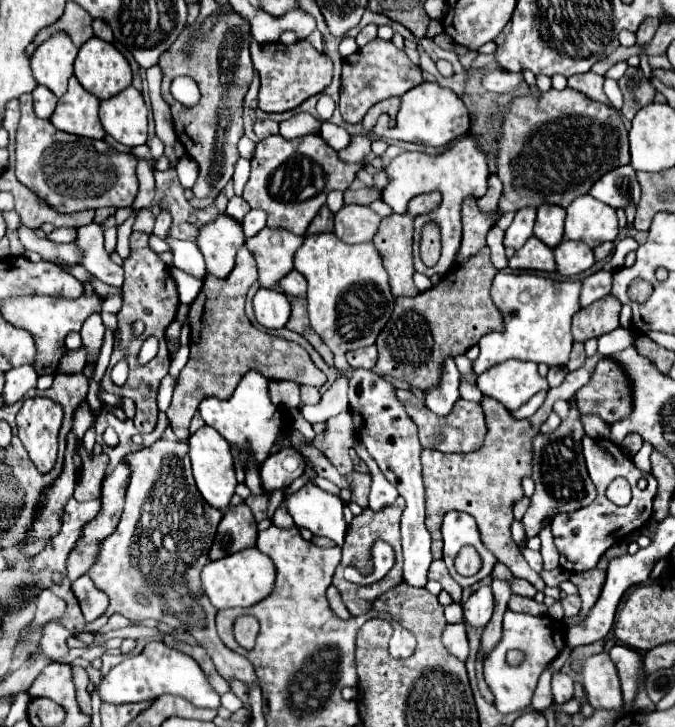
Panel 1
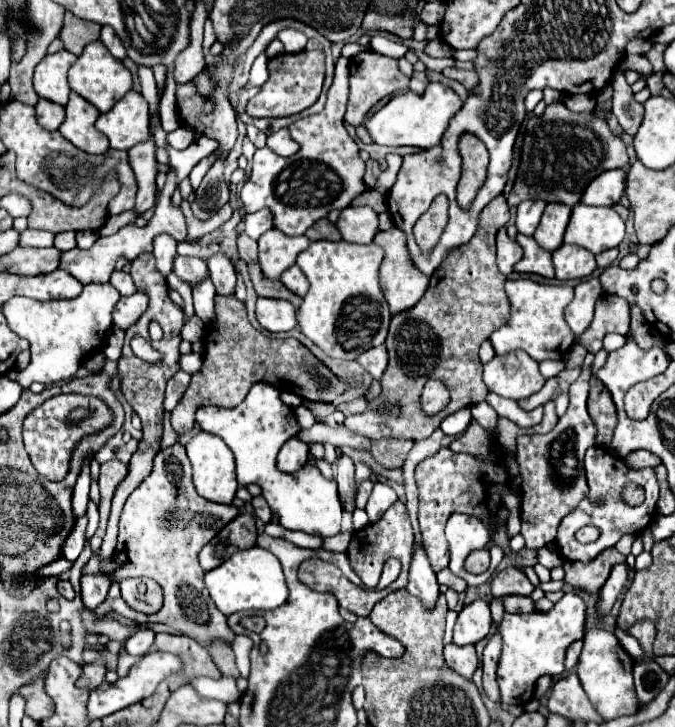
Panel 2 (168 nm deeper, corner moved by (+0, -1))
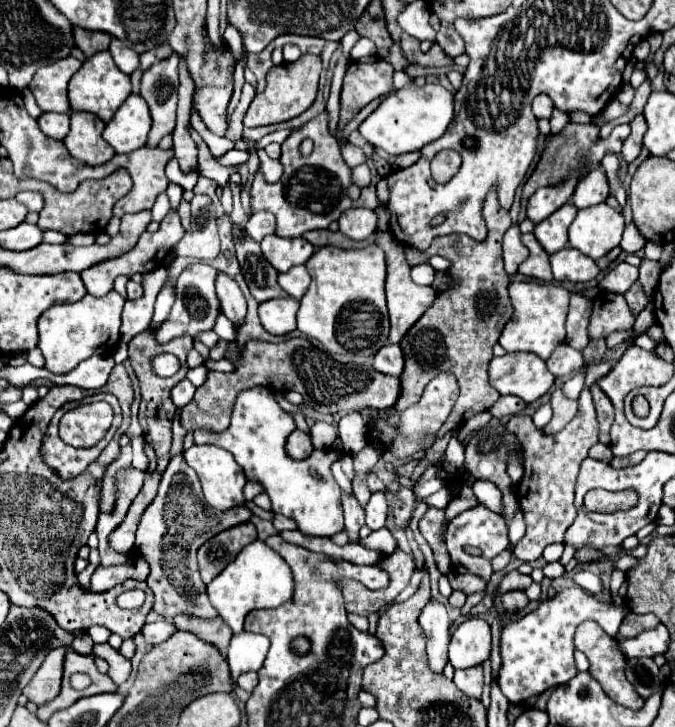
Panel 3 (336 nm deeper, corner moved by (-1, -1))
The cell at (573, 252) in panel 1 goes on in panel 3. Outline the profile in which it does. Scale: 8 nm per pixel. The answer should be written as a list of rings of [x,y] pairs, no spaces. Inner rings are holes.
[[[570,246],[552,254],[550,264],[552,264],[556,282],[562,282],[562,280],[588,282],[588,280],[596,278],[596,274],[600,272],[600,268],[596,266],[596,262],[592,258],[588,258],[586,254],[582,254],[576,248],[570,248]]]

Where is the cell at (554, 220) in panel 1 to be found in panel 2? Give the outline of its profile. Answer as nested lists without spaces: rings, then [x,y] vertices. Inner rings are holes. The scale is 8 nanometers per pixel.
[[[549,204],[543,212],[543,218],[533,234],[537,244],[549,252],[557,250],[563,244],[563,234],[571,216],[571,208],[565,204]]]

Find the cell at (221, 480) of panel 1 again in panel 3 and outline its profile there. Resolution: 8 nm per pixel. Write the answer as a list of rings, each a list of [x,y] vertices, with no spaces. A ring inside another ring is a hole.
[[[194,444],[192,448],[188,448],[184,452],[184,458],[186,458],[188,466],[192,466],[196,470],[196,474],[202,482],[204,498],[210,506],[214,506],[216,510],[228,510],[232,506],[244,504],[242,488],[246,484],[246,478],[242,474],[242,468],[238,466],[238,462],[234,460],[234,456],[228,450],[222,450],[220,446],[212,446],[212,444],[204,444],[204,446]]]

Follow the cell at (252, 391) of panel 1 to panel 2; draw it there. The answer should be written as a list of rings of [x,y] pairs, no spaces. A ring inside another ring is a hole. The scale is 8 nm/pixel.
[[[253,384],[247,398],[235,408],[215,408],[203,406],[197,410],[197,424],[203,432],[223,438],[237,460],[237,480],[239,486],[259,484],[263,498],[267,500],[271,512],[277,516],[279,524],[287,530],[301,530],[321,538],[335,536],[341,532],[341,500],[337,494],[337,482],[327,480],[315,466],[305,464],[293,474],[277,470],[275,460],[281,446],[301,430],[293,408],[285,406],[279,398],[279,390],[269,384]]]

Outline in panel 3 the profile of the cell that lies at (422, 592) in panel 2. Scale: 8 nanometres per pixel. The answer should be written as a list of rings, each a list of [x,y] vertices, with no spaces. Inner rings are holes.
[[[430,598],[428,604],[422,608],[420,626],[424,628],[428,638],[426,652],[428,652],[430,668],[434,672],[442,672],[448,660],[448,630],[450,630],[450,618],[446,612],[446,606]]]

